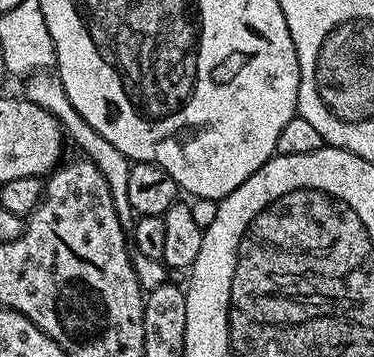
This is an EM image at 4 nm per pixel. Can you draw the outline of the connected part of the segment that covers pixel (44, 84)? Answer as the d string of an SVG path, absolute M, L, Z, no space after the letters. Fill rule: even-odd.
M44 70L26 76L25 83L25 98L49 112L63 126L63 132L70 142L72 139L83 150L80 152L90 159L93 165L97 165L97 169L101 169L101 177L105 177L105 185L109 185L109 193L113 193L113 209L117 209L117 217L124 225L130 224L133 219L129 205L129 169L132 160L128 159L125 153L121 153L117 145L109 145L109 141L105 141L105 137L101 137L101 133L97 133L97 129L93 129L93 125L89 125L89 121L85 121L85 117L81 117L77 109L73 109L73 101L69 101L69 93L65 93L65 85L61 85L58 74Z

